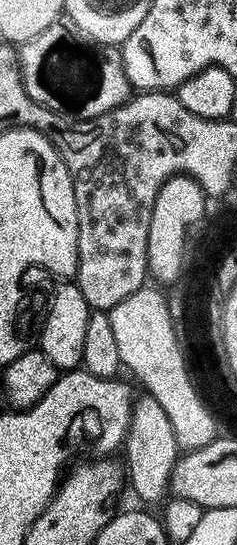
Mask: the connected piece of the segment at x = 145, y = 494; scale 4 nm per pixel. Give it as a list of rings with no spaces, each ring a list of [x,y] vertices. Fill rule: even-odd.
[[[141,395],[141,399],[139,396],[132,405],[132,420],[128,426],[128,436],[124,439],[122,456],[126,464],[127,482],[138,493],[141,502],[148,504],[156,503],[169,494],[172,470],[182,450],[176,444],[170,417],[152,395]]]

